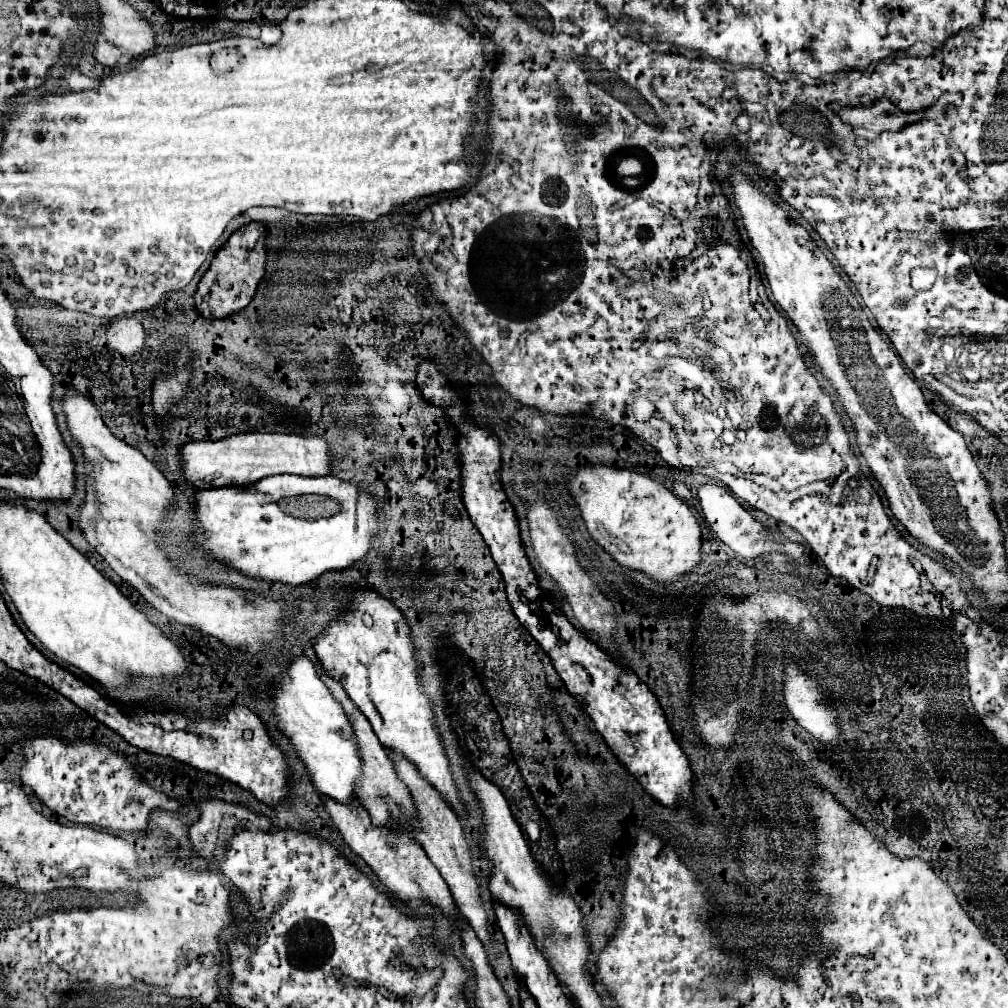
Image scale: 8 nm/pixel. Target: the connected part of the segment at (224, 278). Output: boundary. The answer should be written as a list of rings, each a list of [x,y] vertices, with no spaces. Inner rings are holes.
[[[252,221],[240,227],[214,255],[210,269],[204,273],[194,295],[194,307],[200,315],[210,319],[228,317],[242,311],[254,297],[258,283],[266,273],[266,223]]]

